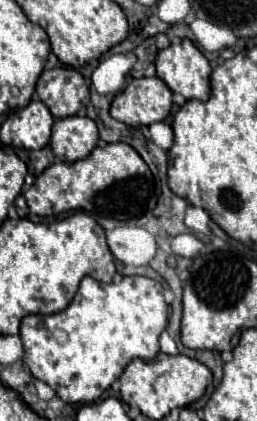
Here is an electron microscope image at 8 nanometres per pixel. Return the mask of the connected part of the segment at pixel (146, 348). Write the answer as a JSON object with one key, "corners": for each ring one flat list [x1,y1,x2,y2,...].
{"corners":[[84,276,80,288,70,306,58,314,42,316,30,314,20,324,20,338,24,344,24,362,32,376,42,380,68,404,90,404,96,402,116,378,124,372,126,364,134,358,152,360,158,348,158,336,168,324,168,306,162,296,162,284,144,276,126,276,120,284,104,284,90,276]]}

